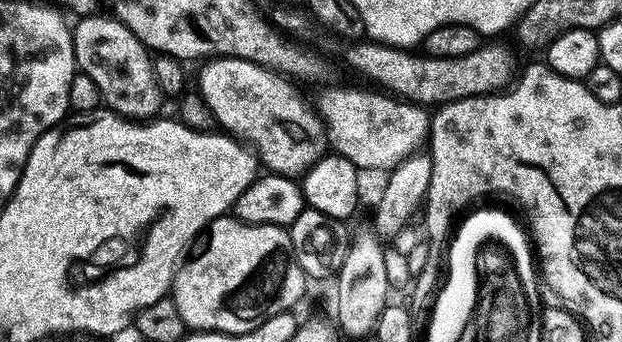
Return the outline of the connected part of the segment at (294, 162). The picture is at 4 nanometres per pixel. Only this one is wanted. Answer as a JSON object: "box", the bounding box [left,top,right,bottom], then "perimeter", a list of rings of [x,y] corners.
{"box":[201,56,327,178],"perimeter":[[[230,56],[213,58],[201,72],[201,97],[211,106],[218,125],[228,135],[251,146],[258,161],[270,173],[290,178],[304,177],[309,167],[327,152],[325,124],[314,105],[301,97],[292,79],[255,62]]]}

